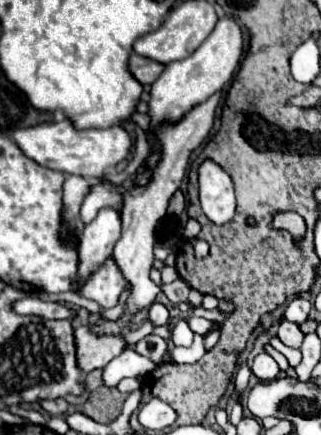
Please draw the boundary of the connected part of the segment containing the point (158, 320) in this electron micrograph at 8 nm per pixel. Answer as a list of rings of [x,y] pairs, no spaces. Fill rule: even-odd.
[[[154,303],[154,305],[150,307],[150,321],[152,321],[156,327],[166,325],[166,323],[168,323],[168,319],[170,319],[170,315],[168,315],[168,309],[166,309],[164,305]]]

